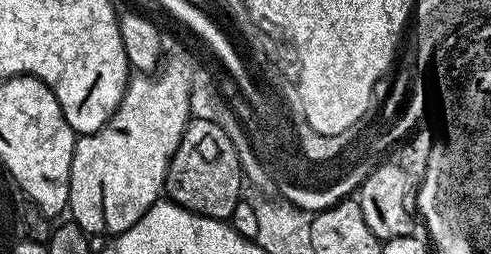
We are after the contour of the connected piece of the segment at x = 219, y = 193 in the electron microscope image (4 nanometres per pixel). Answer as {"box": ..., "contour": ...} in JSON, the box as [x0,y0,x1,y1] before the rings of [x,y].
{"box":[164,116,243,219],"contour":[[[208,116],[194,117],[179,140],[179,148],[167,172],[164,193],[168,201],[187,208],[191,213],[208,218],[232,219],[235,208],[243,200],[243,175],[235,144],[227,140],[227,132],[219,124],[211,124]]]}

